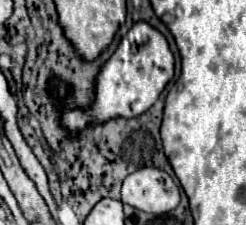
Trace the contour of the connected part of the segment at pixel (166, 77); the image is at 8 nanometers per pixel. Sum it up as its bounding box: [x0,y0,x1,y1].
[62,20,174,130]

